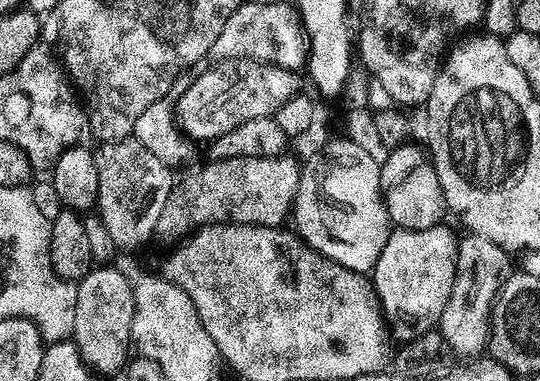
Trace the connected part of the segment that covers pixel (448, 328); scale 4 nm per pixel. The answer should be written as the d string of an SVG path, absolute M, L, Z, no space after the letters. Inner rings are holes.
M465 233L456 243L456 275L450 300L438 323L438 333L452 345L455 353L476 356L488 345L492 306L500 295L505 278L513 273L509 251L486 240L486 236Z

